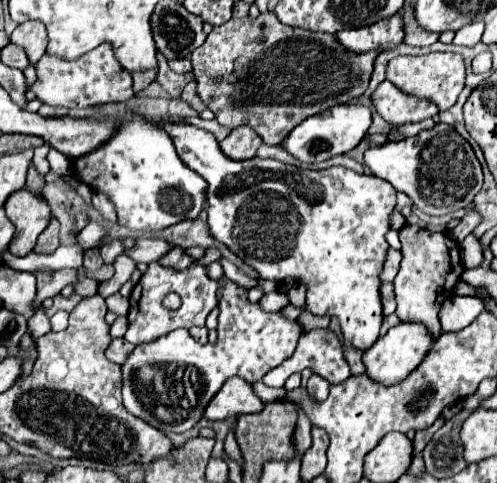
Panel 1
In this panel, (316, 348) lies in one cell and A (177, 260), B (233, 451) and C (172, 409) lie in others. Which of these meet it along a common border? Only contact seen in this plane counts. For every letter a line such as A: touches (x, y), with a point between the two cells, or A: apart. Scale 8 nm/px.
A: apart
B: apart
C: touches (286, 357)

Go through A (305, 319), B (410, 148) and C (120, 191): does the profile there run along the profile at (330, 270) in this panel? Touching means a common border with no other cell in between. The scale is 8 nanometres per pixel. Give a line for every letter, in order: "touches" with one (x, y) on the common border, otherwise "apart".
A: touches (315, 314)
B: touches (386, 180)
C: touches (184, 163)

